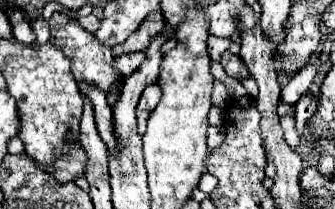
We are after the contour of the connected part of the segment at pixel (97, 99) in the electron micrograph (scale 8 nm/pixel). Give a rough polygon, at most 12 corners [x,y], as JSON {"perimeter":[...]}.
{"perimeter":[[85,87],[81,93],[91,101],[97,131],[115,149],[113,109],[107,105],[105,91]]}

